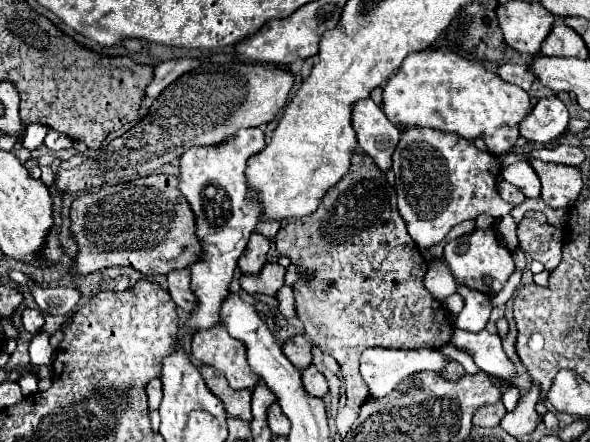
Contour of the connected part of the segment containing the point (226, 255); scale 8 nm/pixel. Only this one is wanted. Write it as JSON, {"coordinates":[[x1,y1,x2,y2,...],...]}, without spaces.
{"coordinates":[[242,128,236,136,222,144,190,148,180,158,178,190,194,212,196,236,202,246,198,260,190,266,190,286,198,304,190,312,184,326,188,336,192,336,196,330,208,330,222,324,220,308,230,294,230,282,238,268,238,258,246,250,252,228,260,216,258,206,246,198,244,170,248,158,260,152,264,146,264,132,260,128]]}

